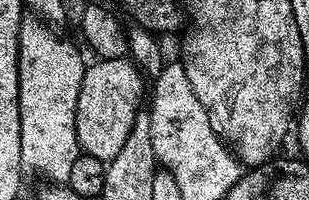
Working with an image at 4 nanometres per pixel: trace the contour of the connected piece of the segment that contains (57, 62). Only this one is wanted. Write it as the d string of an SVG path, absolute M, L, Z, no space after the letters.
M24 17L19 24L19 119L21 120L21 160L28 171L40 174L51 184L66 183L73 164L80 156L75 117L77 96L81 92L85 61L71 42L58 38L56 31L43 19Z

